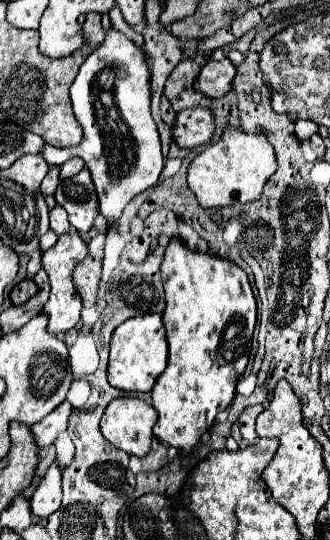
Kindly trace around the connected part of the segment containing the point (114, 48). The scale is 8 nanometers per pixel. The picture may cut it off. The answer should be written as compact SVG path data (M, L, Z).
M110 28L106 32L106 40L100 48L96 48L86 62L80 66L80 72L70 88L72 102L80 102L80 126L84 130L84 138L78 146L72 148L54 148L46 144L44 158L48 164L64 164L72 156L80 156L90 170L92 181L98 192L100 214L106 216L108 224L116 222L122 214L122 208L140 192L154 186L158 182L162 170L162 152L160 152L160 138L156 124L150 116L150 70L144 52L130 42L124 34Z

